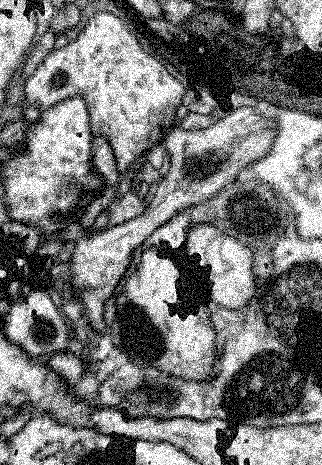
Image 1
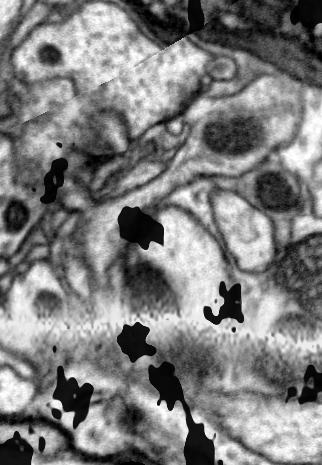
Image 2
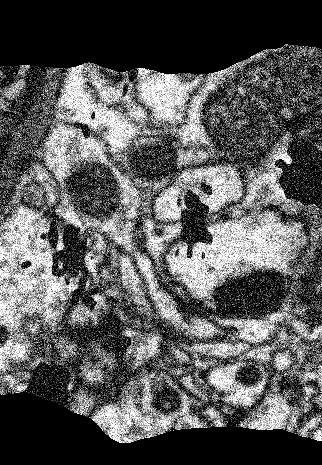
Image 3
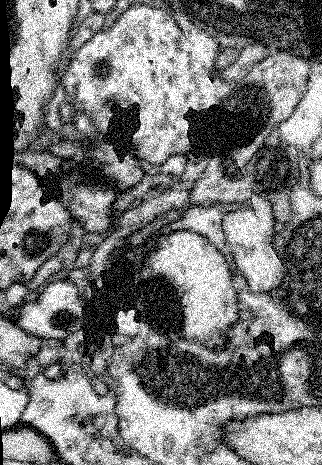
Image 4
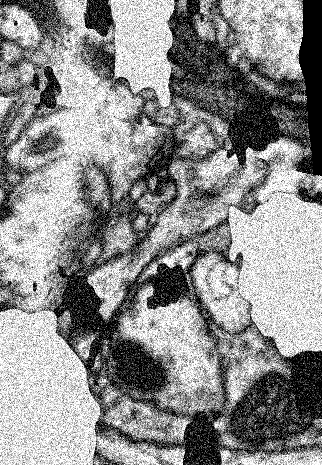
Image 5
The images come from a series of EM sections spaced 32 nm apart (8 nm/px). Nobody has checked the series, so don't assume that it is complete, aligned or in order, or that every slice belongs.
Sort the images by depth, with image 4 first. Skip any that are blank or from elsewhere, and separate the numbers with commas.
4, 3, 2, 1, 5

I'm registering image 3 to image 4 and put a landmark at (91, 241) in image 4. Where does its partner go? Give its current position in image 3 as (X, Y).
(167, 350)

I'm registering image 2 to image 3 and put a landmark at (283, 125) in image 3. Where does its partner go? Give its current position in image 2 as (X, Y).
(304, 305)

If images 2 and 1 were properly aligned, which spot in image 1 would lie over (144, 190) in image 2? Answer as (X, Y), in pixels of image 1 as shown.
(131, 226)

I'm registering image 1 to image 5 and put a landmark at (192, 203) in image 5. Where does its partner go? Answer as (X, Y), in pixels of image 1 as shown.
(187, 174)

